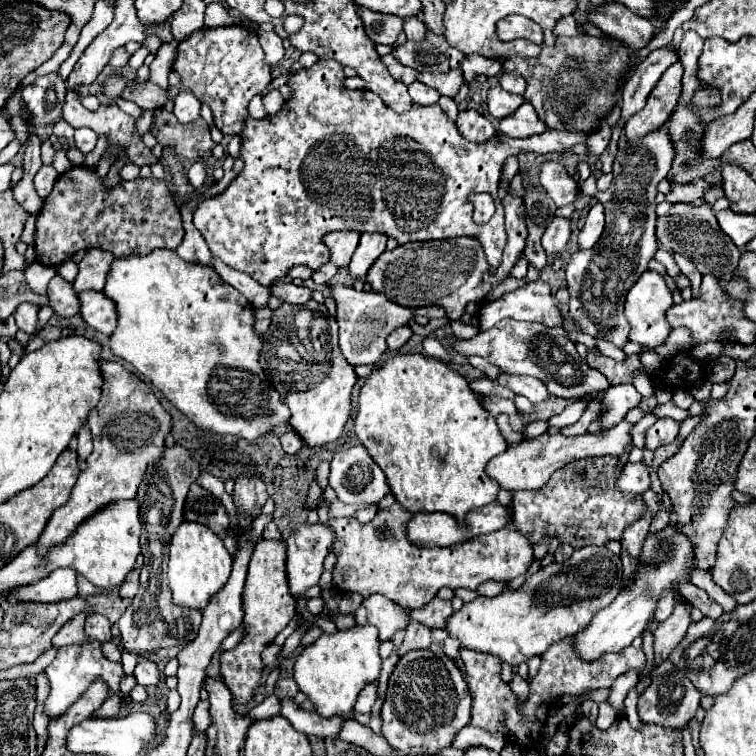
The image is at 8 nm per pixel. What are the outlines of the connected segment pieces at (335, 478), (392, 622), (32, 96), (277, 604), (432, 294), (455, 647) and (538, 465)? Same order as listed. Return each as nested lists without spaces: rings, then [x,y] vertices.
[[[351,446],[335,452],[329,486],[345,504],[377,504],[391,492],[385,474],[367,454],[365,446]]]
[[[373,594],[361,602],[361,606],[353,612],[357,624],[371,622],[379,628],[379,640],[391,640],[393,634],[407,626],[409,616],[407,612],[385,598],[383,594]]]
[[[57,74],[37,78],[31,86],[21,90],[21,96],[31,114],[31,126],[35,130],[47,130],[61,118],[65,84]]]
[[[261,538],[255,542],[253,556],[249,562],[249,574],[243,590],[243,610],[245,610],[245,638],[243,642],[229,652],[221,652],[221,672],[223,680],[229,686],[231,694],[239,702],[251,700],[259,678],[261,678],[261,652],[271,640],[295,618],[297,602],[289,592],[287,582],[287,546],[283,540],[267,540]]]
[[[511,186],[505,188],[507,196],[503,198],[505,208],[505,228],[507,228],[507,246],[503,252],[503,262],[491,270],[483,244],[475,238],[461,236],[449,240],[427,240],[427,242],[411,242],[397,246],[395,250],[387,250],[377,258],[375,266],[371,266],[367,274],[367,282],[371,282],[373,290],[387,294],[393,302],[401,306],[443,306],[449,320],[459,320],[469,302],[481,302],[493,288],[497,288],[509,274],[515,262],[523,256],[527,242],[527,222],[525,222],[525,204],[523,196],[515,196]]]
[[[451,637],[446,638],[445,641],[443,642],[443,650],[445,654],[447,654],[447,656],[449,656],[449,658],[451,658],[452,660],[455,660],[455,663],[459,668],[461,668],[461,671],[464,674],[465,667],[460,658],[459,651],[458,651],[460,647],[461,647],[460,642]]]
[[[623,420],[617,426],[603,430],[599,434],[583,434],[583,436],[573,436],[573,438],[567,438],[559,432],[541,434],[533,440],[523,440],[519,444],[513,444],[509,446],[505,454],[491,458],[491,462],[487,464],[487,474],[491,474],[491,478],[495,478],[503,490],[511,490],[511,492],[539,490],[539,486],[545,486],[557,468],[573,460],[589,458],[589,456],[591,458],[593,456],[621,456],[631,444],[631,430],[633,430],[633,424]]]

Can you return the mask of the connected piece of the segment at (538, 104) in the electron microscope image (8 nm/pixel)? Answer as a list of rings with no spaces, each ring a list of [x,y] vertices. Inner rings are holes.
[[[523,16],[503,18],[497,24],[499,40],[515,40],[527,38],[541,46],[541,56],[533,60],[525,58],[507,58],[503,68],[507,72],[517,72],[527,80],[525,100],[531,102],[539,114],[539,118],[547,124],[547,128],[555,130],[583,130],[593,132],[601,118],[613,108],[615,92],[619,88],[619,80],[623,80],[627,66],[631,62],[629,50],[619,46],[615,40],[577,40],[561,36],[555,46],[546,46],[543,43],[543,30]],[[603,68],[605,68],[605,88],[603,88]]]

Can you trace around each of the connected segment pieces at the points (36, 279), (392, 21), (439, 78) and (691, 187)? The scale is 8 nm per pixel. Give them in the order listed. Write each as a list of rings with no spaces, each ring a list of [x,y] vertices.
[[[31,264],[25,270],[25,280],[29,288],[37,294],[47,294],[47,286],[53,276],[55,276],[55,268],[47,268],[43,264]]]
[[[359,8],[359,16],[365,24],[367,36],[375,44],[393,46],[397,42],[397,36],[403,32],[403,18],[397,18],[393,14],[375,14],[371,10]]]
[[[455,68],[447,74],[427,74],[427,72],[423,72],[423,74],[419,74],[419,82],[439,90],[443,96],[453,98],[453,96],[457,96],[457,92],[463,84],[463,72],[461,72],[461,68]]]
[[[699,178],[687,184],[679,184],[679,186],[671,186],[671,192],[667,194],[667,202],[691,202],[695,198],[703,198],[705,192],[709,192],[713,186],[717,184],[709,184],[707,180]]]

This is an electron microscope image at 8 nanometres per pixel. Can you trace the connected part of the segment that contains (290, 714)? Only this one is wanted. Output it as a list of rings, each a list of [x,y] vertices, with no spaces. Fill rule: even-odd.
[[[289,696],[281,698],[281,714],[293,724],[293,728],[297,732],[303,732],[303,734],[309,734],[309,736],[319,736],[319,738],[337,736],[337,732],[343,724],[343,718],[323,718],[315,712],[303,710]]]

